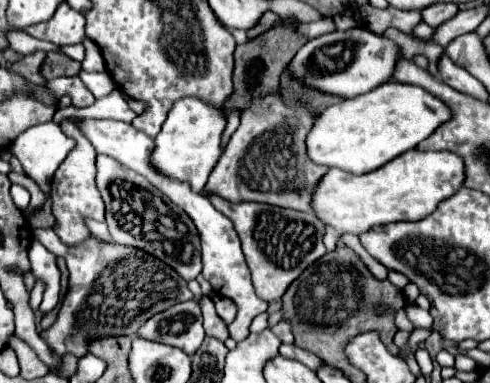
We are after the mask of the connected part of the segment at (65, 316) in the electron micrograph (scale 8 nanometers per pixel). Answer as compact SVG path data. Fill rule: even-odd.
M51 228L35 229L34 235L55 256L63 256L69 270L69 290L57 320L41 332L41 338L55 356L69 352L81 358L89 354L91 338L133 336L151 316L193 298L187 282L171 266L143 250L105 244L97 238L69 248Z

